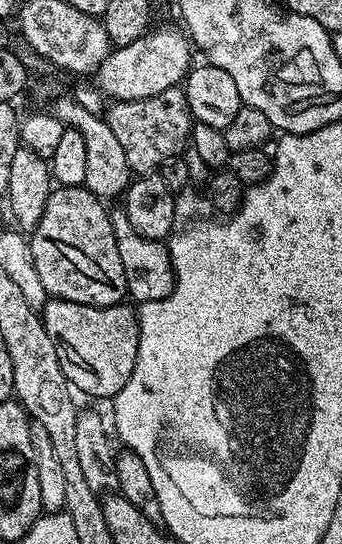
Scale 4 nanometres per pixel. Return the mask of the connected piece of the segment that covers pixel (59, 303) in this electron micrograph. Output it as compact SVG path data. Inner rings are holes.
M50 298L41 307L42 323L52 336L52 345L56 347L56 360L60 360L60 368L66 381L75 391L83 390L94 398L113 399L114 395L128 384L128 376L132 376L132 368L138 355L138 315L133 305L116 306L81 306L63 298Z

